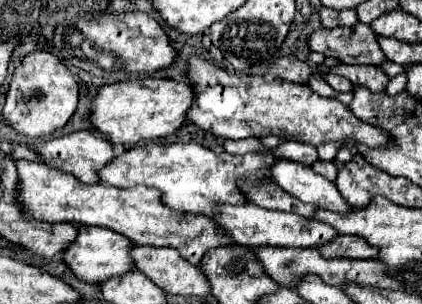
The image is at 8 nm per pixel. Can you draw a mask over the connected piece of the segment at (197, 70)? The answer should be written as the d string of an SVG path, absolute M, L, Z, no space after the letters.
M197 55L189 57L187 79L193 89L193 105L187 111L187 119L197 127L225 139L261 139L265 135L283 135L315 147L327 141L357 141L369 147L383 147L389 141L383 129L367 125L365 121L357 119L347 105L339 103L337 99L317 95L309 85L291 83L285 79L267 81L259 75L227 73L225 69Z

